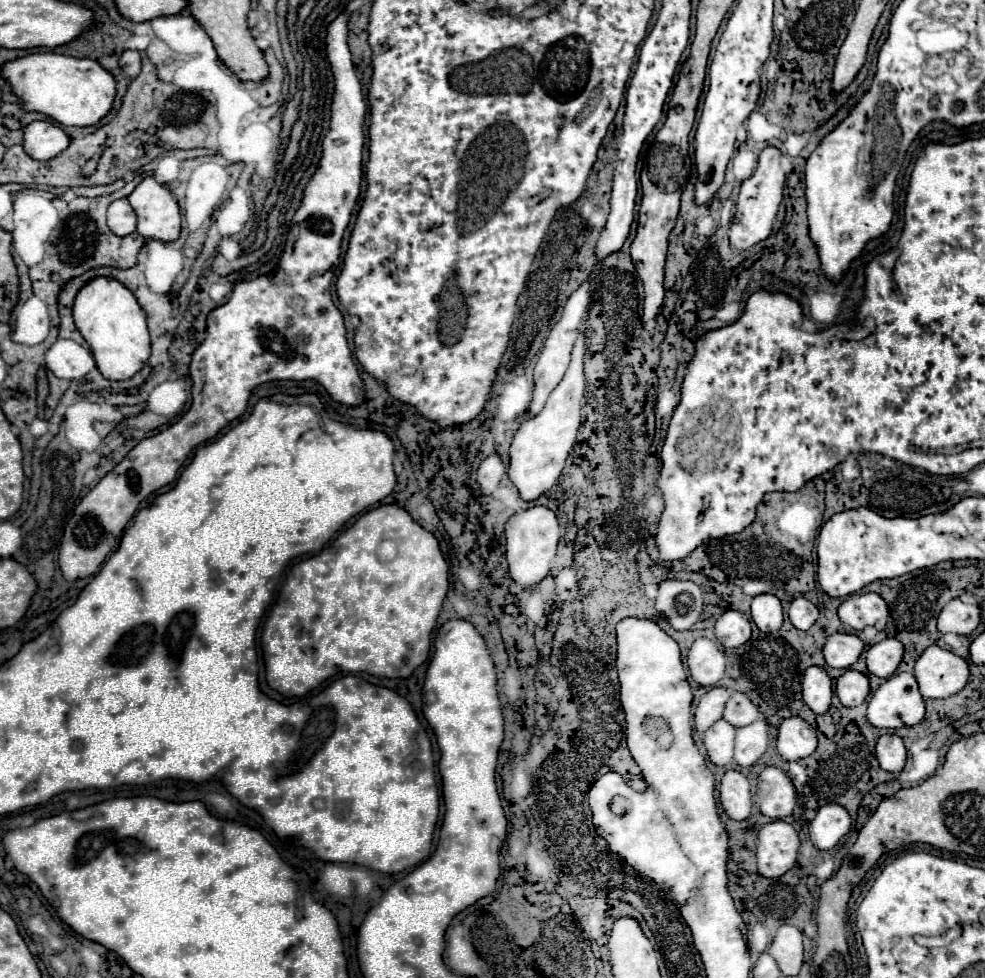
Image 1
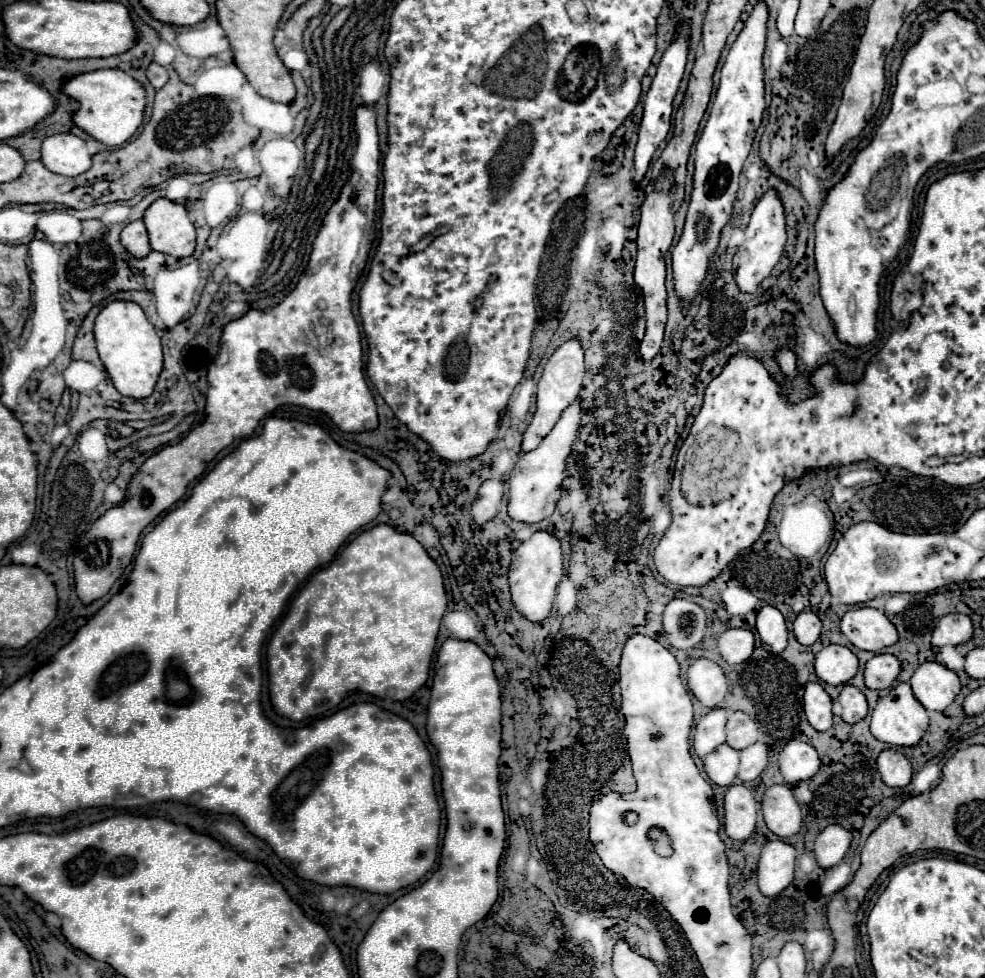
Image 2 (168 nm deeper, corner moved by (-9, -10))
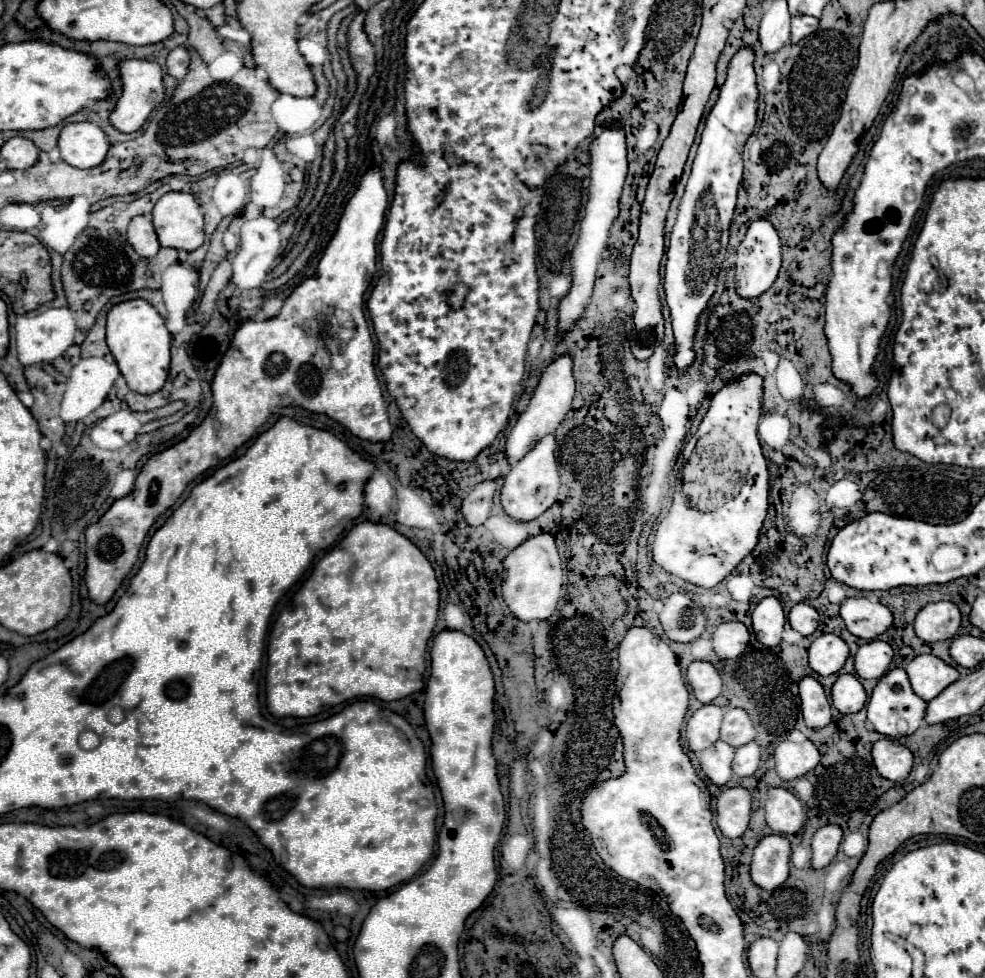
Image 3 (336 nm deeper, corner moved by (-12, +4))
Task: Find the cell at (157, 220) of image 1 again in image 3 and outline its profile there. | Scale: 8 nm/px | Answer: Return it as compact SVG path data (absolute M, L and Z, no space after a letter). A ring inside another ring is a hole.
M164 194L156 202L152 218L162 246L192 252L204 244L204 216L192 194Z

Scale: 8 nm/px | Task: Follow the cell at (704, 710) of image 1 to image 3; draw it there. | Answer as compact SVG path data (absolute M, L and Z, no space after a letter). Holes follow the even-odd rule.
M706 704L698 708L686 724L686 740L690 752L702 752L718 740L718 730L724 718L724 708Z

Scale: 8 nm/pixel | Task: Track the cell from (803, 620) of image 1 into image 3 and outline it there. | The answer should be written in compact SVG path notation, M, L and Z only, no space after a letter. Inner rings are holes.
M800 602L800 604L794 604L792 610L788 612L788 622L802 636L810 636L818 628L818 612L806 602Z

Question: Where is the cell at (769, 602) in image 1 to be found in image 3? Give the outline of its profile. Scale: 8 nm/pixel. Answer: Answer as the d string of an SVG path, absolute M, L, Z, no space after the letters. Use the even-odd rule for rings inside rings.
M764 598L752 612L752 630L756 640L768 648L774 648L782 640L782 630L786 624L786 616L778 598Z

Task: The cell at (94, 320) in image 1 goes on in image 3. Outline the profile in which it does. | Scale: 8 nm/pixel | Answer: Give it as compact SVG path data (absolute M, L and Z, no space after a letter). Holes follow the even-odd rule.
M142 298L120 302L108 312L106 326L108 348L126 384L130 386L130 390L138 394L154 394L162 390L162 386L166 384L170 368L170 340L172 336L166 330L162 316L154 310L152 304L148 304Z

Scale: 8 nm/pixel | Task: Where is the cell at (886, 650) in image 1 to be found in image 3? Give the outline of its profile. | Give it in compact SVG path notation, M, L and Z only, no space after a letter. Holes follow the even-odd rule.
M874 640L858 648L854 656L854 668L860 678L882 678L892 660L892 648L888 642Z

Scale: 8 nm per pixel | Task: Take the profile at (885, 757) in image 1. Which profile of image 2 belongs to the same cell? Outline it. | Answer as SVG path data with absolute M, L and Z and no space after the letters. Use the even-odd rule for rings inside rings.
M883 750L877 758L879 774L887 786L907 786L911 782L911 762L897 750Z

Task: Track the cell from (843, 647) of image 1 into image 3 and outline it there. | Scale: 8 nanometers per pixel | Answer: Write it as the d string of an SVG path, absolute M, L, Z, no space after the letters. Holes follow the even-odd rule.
M836 634L818 636L812 642L812 646L808 648L808 652L810 652L808 654L808 664L820 676L836 674L844 666L846 658L848 658L848 646Z

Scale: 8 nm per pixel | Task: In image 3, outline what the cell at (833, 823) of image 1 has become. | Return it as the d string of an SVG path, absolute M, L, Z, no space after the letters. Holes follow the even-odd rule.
M822 826L812 838L812 868L820 870L828 866L838 852L842 830L838 826Z

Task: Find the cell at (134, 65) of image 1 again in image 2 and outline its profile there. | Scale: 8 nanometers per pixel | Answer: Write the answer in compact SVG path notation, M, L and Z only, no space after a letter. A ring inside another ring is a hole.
M151 62L149 64L149 68L147 68L147 78L149 78L149 82L151 82L151 86L155 88L155 90L159 90L165 82L167 82L167 70L163 68L163 66L159 66L159 64L155 64L155 62Z

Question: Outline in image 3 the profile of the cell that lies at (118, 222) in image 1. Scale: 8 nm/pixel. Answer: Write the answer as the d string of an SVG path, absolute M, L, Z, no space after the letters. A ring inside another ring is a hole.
M142 214L136 216L128 226L128 242L142 258L152 258L160 250L160 242L156 236L156 230L152 226L152 216Z

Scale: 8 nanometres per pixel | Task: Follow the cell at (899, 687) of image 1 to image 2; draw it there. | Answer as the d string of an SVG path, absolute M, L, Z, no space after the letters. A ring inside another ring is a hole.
M907 682L897 684L887 696L883 696L871 714L871 734L877 740L893 746L915 746L923 738L927 726L929 726L927 710L923 708L923 704L919 704L911 690L911 684Z

